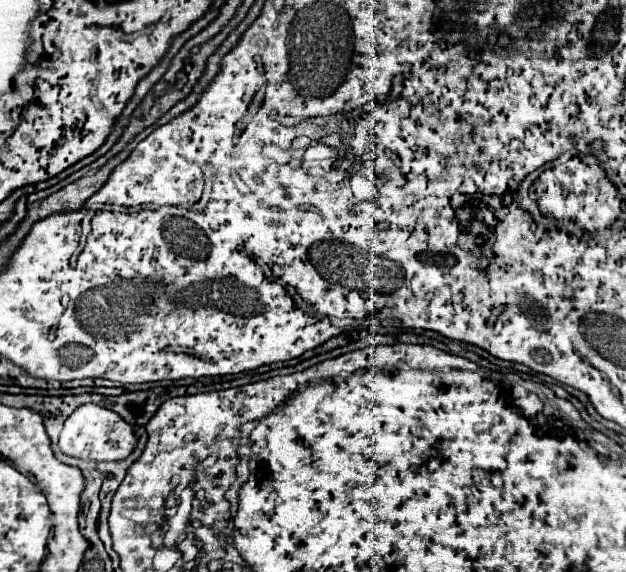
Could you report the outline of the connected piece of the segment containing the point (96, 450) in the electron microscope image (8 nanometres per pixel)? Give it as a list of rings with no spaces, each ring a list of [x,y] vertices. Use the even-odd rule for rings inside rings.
[[[84,404],[76,408],[66,418],[60,434],[60,450],[80,460],[96,460],[96,462],[124,460],[132,454],[136,444],[138,444],[138,436],[132,430],[132,426],[120,414],[98,404]]]

